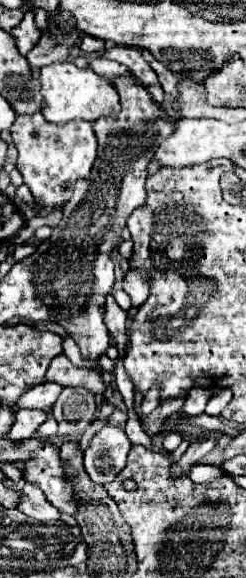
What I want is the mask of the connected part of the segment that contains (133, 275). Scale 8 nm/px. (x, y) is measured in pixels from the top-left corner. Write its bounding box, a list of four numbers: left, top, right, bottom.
[123,269,149,305]

